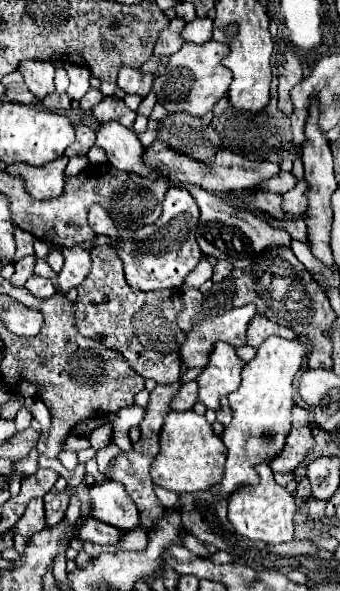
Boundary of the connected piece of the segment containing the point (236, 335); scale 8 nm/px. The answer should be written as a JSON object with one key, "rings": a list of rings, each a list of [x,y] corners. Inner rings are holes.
{"rings":[[[241,306],[233,308],[221,316],[207,318],[191,332],[187,332],[187,340],[181,344],[181,360],[183,368],[203,368],[207,366],[207,356],[211,356],[211,348],[215,348],[217,342],[233,344],[235,348],[245,346],[245,330],[255,316],[255,306]]]}

